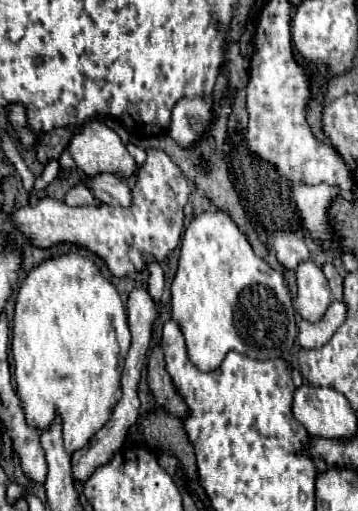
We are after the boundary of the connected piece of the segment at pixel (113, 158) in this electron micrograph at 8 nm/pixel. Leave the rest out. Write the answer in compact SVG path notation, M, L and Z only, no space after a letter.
M97 119L87 121L81 127L81 131L73 133L73 137L71 137L69 145L67 145L67 151L71 153L73 161L77 163L77 169L83 171L89 177L95 177L95 175L101 175L101 173L113 173L117 177L127 179L137 171L135 159L129 155L123 141L119 139L119 135L113 129L109 129L105 123L97 121Z

